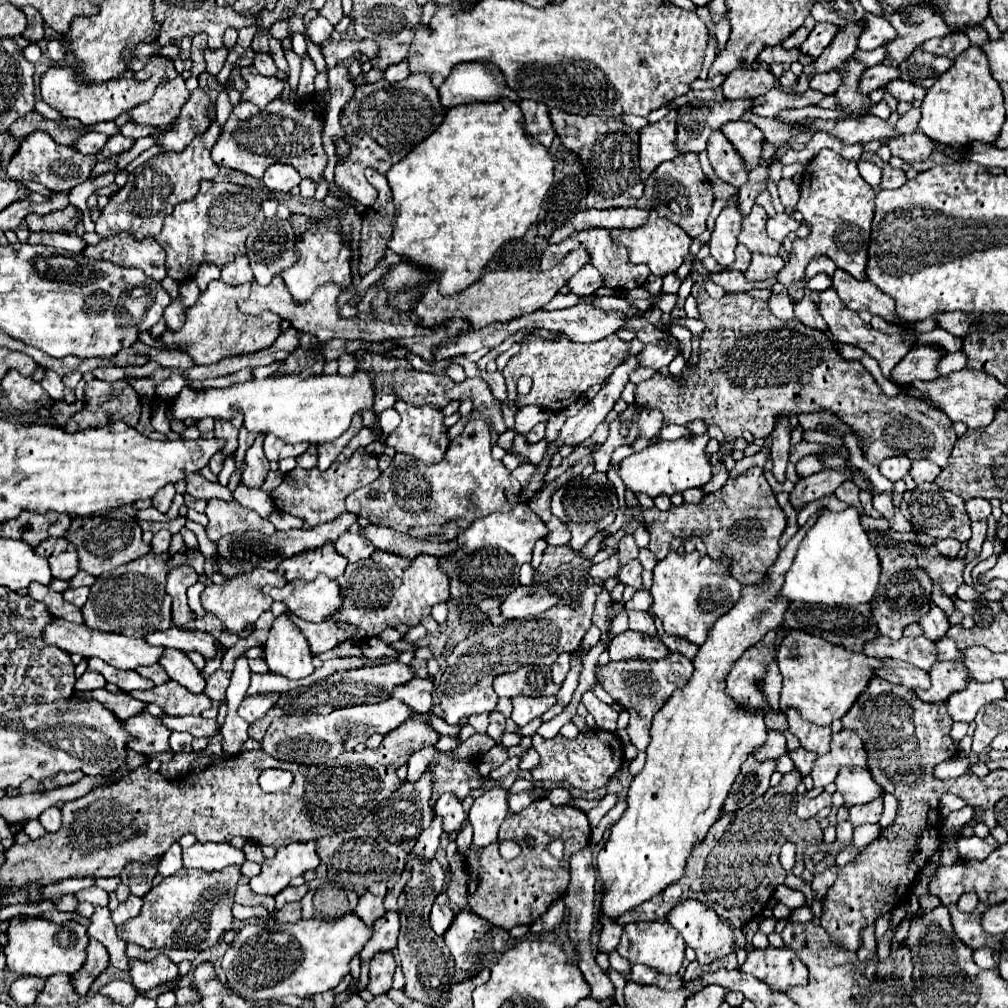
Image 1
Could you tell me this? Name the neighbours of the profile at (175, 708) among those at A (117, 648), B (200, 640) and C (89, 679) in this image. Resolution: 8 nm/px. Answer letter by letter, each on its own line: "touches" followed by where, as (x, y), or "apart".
A: apart
B: apart
C: apart

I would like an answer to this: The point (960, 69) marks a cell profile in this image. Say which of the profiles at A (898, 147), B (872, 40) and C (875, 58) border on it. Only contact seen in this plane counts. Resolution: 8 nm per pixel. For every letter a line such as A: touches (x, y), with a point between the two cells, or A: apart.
A: touches (926, 135)
B: apart
C: apart

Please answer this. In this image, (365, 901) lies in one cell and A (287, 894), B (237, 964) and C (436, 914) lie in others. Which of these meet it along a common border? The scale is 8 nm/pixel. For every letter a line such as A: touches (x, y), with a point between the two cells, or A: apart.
A: apart
B: touches (362, 919)
C: apart

